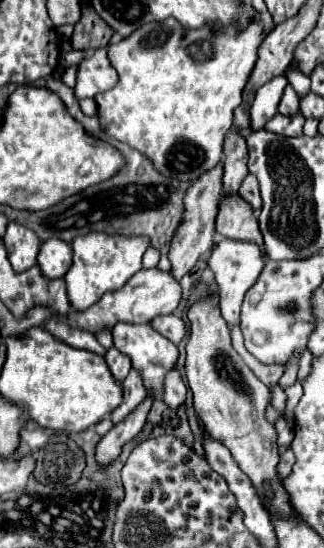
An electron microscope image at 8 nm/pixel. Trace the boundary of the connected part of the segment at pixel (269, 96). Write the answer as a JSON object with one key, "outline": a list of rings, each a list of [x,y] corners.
{"outline":[[[279,75],[275,79],[271,79],[267,85],[257,89],[255,101],[251,105],[251,131],[259,131],[265,127],[265,123],[277,113],[277,103],[283,95],[283,89],[287,87],[287,77]]]}

